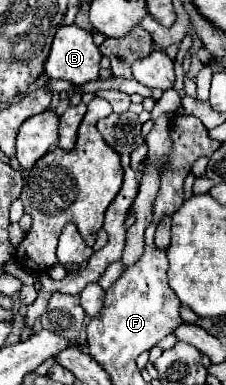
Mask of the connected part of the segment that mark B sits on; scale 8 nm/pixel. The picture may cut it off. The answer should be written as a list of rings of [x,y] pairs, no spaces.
[[[77,24],[59,26],[43,72],[55,80],[67,80],[73,86],[83,86],[99,76],[101,52],[93,42],[91,32]]]

